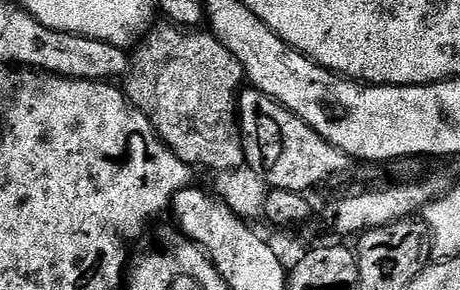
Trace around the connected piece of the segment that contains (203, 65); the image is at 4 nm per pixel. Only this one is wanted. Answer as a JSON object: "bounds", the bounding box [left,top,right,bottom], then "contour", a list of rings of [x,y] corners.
{"bounds":[123,25,246,172],"contour":[[[164,25],[150,29],[132,51],[129,73],[123,79],[129,101],[147,116],[162,142],[188,166],[206,166],[214,172],[244,167],[239,91],[246,76],[239,60],[212,33],[197,34],[201,32],[193,28]]]}

